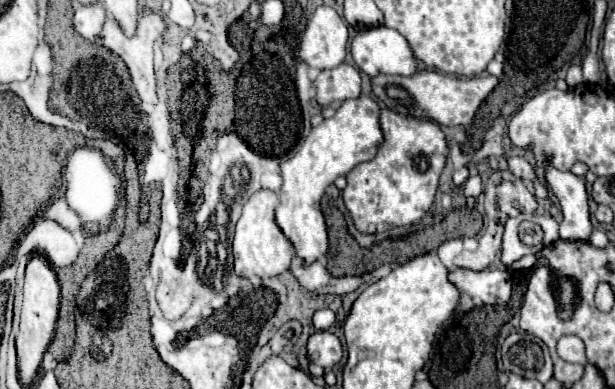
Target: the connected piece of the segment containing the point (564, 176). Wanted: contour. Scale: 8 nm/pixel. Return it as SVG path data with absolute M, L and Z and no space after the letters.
M548 168L546 182L554 190L564 216L564 220L560 222L560 238L572 242L588 240L594 228L590 222L584 178L578 178L572 172L560 172L556 168Z

